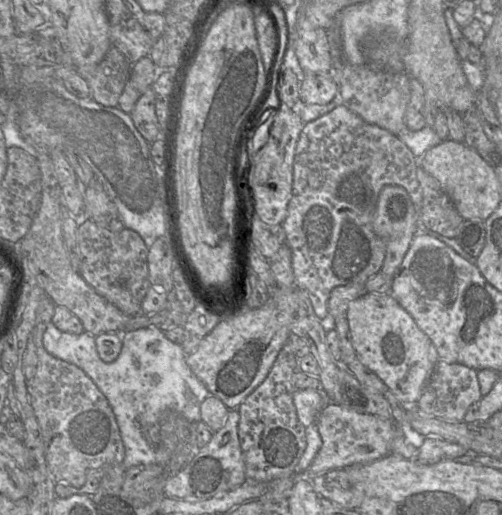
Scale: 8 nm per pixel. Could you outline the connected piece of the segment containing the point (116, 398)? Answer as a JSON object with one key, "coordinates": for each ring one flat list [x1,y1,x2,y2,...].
{"coordinates":[[49,323,43,335,43,347,52,356,84,371,104,394,116,418,125,448,121,462,126,467,145,464,163,465,168,473,177,473,200,450,195,443,195,426,201,421,201,403,210,395,205,385,186,363,187,353,180,344,168,339,158,326,124,330,122,348,112,362,103,361,96,349,95,336,87,332,71,334]]}

